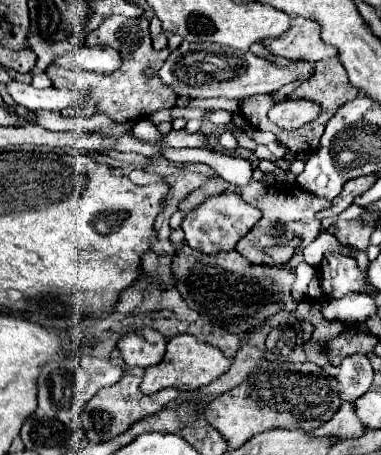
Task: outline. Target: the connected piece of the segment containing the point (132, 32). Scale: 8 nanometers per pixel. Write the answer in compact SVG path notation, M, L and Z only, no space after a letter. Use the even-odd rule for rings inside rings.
M116 16L112 22L112 30L116 30L114 34L120 34L118 42L136 42L136 58L128 58L124 60L122 68L114 71L112 74L97 76L94 72L87 72L87 78L80 78L78 72L65 70L55 64L51 64L43 73L50 78L54 88L64 88L64 90L74 90L78 92L78 102L74 108L62 110L59 112L63 117L73 118L79 115L89 118L96 114L105 114L110 116L116 122L136 122L142 120L144 116L162 110L162 108L172 108L176 104L176 92L162 84L160 76L158 76L158 68L164 64L166 56L170 54L170 50L162 50L156 52L152 48L152 40L150 40L150 32L148 32L148 20L142 18L122 18ZM146 68L152 68L154 74L144 74ZM90 80L96 88L90 88Z

